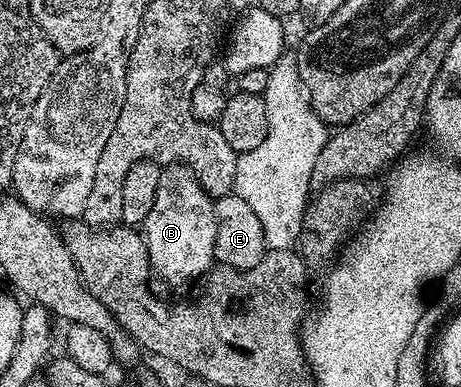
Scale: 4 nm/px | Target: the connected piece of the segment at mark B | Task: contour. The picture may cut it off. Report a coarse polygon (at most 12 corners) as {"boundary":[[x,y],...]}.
{"boundary":[[162,168],[144,225],[153,275],[205,277],[214,200],[189,168]]}

